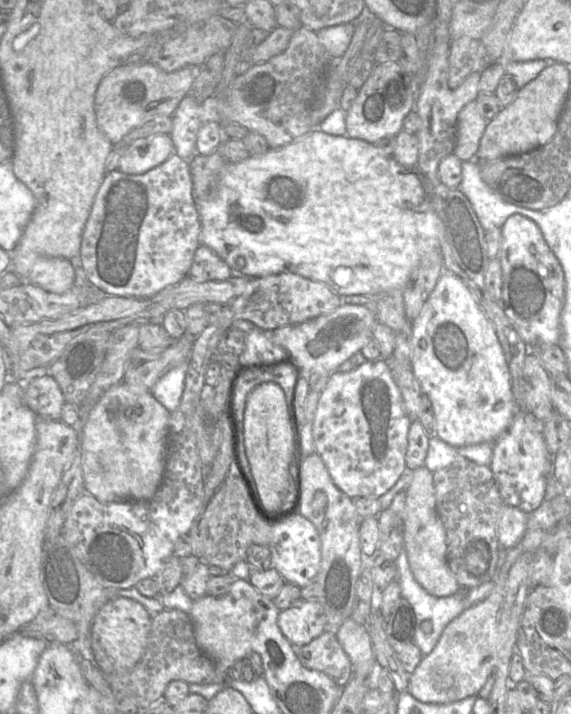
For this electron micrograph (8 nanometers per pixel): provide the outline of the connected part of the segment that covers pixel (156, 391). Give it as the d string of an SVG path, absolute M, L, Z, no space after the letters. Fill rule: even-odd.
M188 361L168 371L151 388L151 393L169 412L174 412L184 391Z

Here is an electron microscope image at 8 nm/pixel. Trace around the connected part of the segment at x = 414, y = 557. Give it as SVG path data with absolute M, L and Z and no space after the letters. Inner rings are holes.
M425 466L413 471L413 479L406 492L404 543L412 574L424 590L436 597L457 593L460 585L446 559L446 530L437 511L433 472Z

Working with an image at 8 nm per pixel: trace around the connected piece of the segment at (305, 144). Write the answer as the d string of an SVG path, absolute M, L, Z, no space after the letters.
M312 129L289 144L270 148L262 155L250 156L241 162L227 162L224 165L215 186L215 197L204 204L198 204L201 220L200 244L215 251L229 265L235 277L260 277L291 272L322 282L339 296L378 296L394 289L404 290L411 273L423 256L441 249L440 219L434 209L433 196L431 182L417 165L405 167L392 155L382 155L375 144L362 139L351 138L346 134L331 135L320 129Z

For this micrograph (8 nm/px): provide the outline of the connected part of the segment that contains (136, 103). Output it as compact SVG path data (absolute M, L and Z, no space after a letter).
M149 62L147 64L143 65L128 65L128 64L121 64L111 71L109 71L100 81L96 93L95 93L95 99L94 99L94 110L95 110L95 117L96 117L96 123L99 128L99 130L103 133L103 135L111 142L111 144L117 143L120 141L124 135L126 135L131 129L134 127L143 124L144 122L152 119L153 117L157 116L172 116L181 102L181 100L190 92L190 88L193 84L193 81L196 77L196 67L200 65L190 65L182 67L174 72L165 72L162 69L158 68L155 64Z

